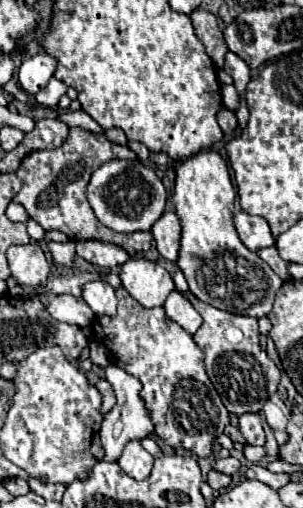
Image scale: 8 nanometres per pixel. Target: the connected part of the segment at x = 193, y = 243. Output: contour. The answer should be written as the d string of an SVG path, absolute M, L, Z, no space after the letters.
M201 151L175 167L175 213L181 219L181 249L177 265L183 271L191 293L229 313L263 317L269 315L275 293L283 279L253 251L249 251L237 237L233 225L235 187L231 183L225 159L215 151Z

